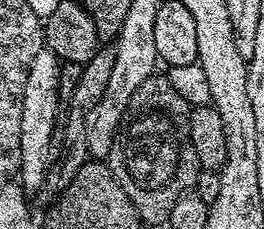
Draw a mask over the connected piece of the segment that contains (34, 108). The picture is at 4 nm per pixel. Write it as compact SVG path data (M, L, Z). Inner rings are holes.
M42 49L34 53L34 61L30 61L30 73L26 73L26 89L22 89L22 125L20 126L20 176L18 182L25 192L40 191L44 180L48 178L50 164L48 164L48 146L52 143L56 131L58 135L58 120L62 115L62 96L60 94L60 73L62 61L53 51Z

